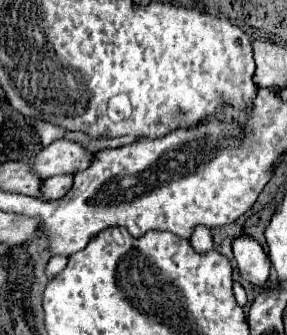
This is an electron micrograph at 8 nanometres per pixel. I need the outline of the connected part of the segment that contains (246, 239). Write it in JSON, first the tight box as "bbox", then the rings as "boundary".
{"bbox":[232,234,270,286],"boundary":[[[240,234],[232,238],[232,254],[238,262],[238,270],[244,280],[254,286],[266,286],[270,274],[270,260],[252,236]]]}

